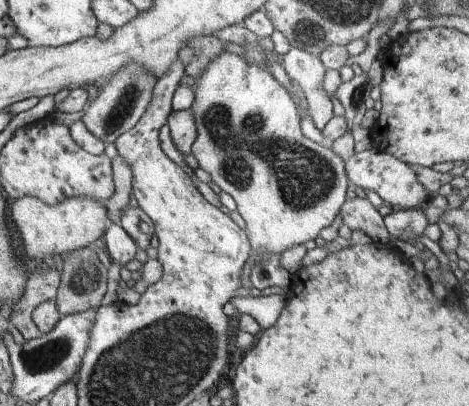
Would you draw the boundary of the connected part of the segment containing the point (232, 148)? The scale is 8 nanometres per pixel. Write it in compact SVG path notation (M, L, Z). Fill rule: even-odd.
M222 51L205 66L202 74L196 79L196 84L192 86L192 90L194 100L189 111L194 117L197 133L195 143L192 145L191 154L198 161L198 167L207 171L211 175L212 181L233 197L236 201L238 212L246 221L247 239L249 239L250 245L249 259L245 263L247 267L250 267L252 259L257 257L261 252L281 255L285 249L289 249L292 245L304 244L305 241L309 241L310 239L314 240L319 235L321 229L333 223L333 219L335 219L343 202L347 199L347 187L351 184L346 174L345 162L331 148L326 148L319 143L311 141L302 132L300 115L297 112L295 102L293 102L290 93L279 84L269 70L254 64L253 61L248 61L243 56Z

